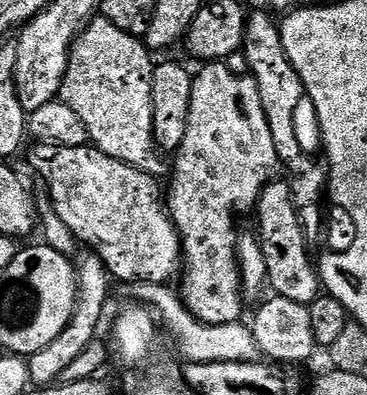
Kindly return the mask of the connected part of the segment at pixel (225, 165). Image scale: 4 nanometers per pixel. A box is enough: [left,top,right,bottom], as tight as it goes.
[166,63,281,325]

